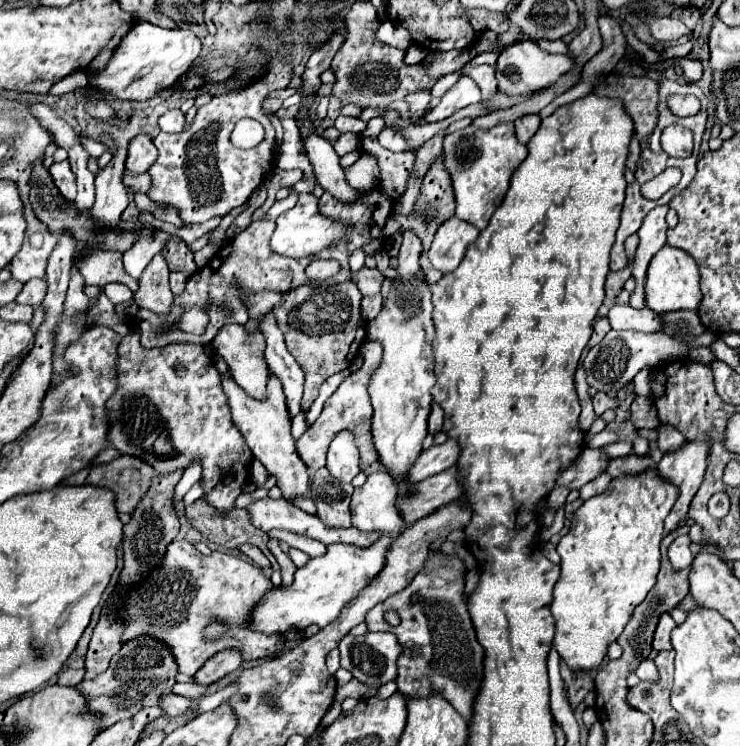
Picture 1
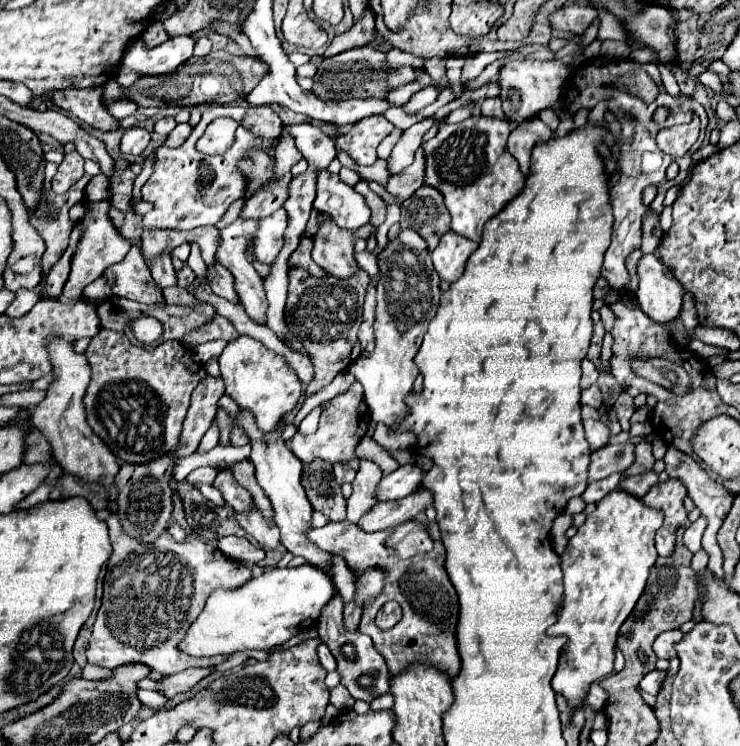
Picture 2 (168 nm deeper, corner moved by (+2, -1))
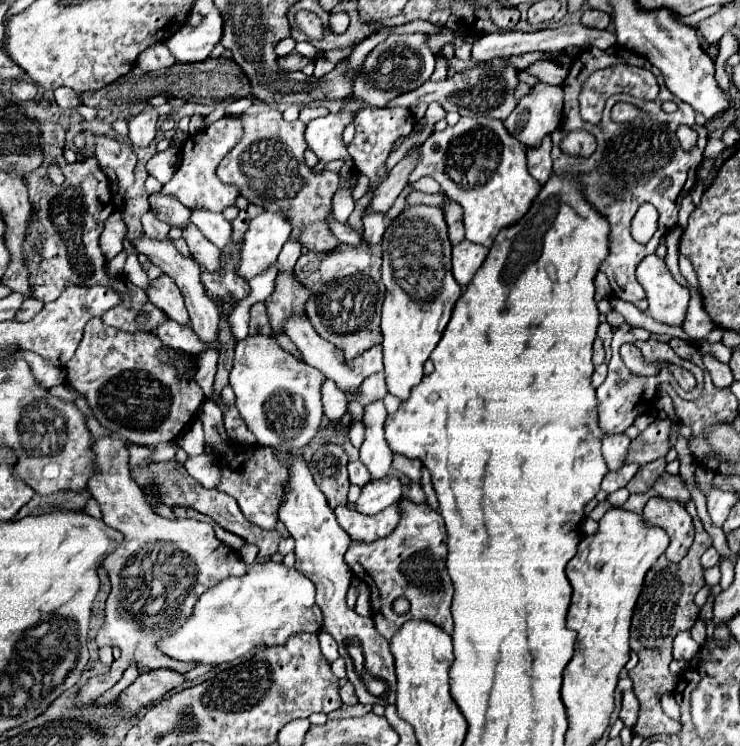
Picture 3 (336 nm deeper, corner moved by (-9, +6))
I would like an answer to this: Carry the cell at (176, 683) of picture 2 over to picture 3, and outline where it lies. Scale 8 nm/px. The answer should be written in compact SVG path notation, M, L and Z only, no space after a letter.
M154 669L154 671L144 671L130 687L126 687L118 701L124 707L124 713L138 713L142 707L146 707L150 701L160 699L172 689L178 689L180 685L186 683L186 675L176 673L172 669Z

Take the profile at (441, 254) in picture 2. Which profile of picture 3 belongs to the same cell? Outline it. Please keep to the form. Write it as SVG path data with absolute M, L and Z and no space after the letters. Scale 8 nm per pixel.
M468 239L452 247L452 273L460 285L468 285L482 261L488 255L488 247L480 247Z

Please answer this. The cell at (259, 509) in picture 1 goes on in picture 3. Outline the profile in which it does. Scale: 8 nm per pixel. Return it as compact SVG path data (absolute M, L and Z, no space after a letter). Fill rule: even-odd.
M400 499L402 519L392 531L392 535L384 539L376 539L376 543L352 543L346 551L346 563L352 569L352 573L364 581L370 587L370 599L372 599L372 619L378 629L378 633L384 639L392 639L392 635L402 627L402 623L410 619L430 621L444 629L444 633L452 635L454 623L452 623L452 595L454 587L450 581L450 575L446 571L446 551L440 545L432 545L426 539L422 539L422 529L426 523L442 523L442 517L432 511L426 503L416 505L408 499ZM398 597L406 597L410 601L410 613L408 615L396 615L392 611L392 601Z

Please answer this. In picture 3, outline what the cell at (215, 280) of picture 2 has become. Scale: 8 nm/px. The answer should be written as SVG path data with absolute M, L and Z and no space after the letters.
M194 225L186 227L182 231L182 237L186 239L190 253L192 253L192 259L196 263L200 263L206 271L218 271L220 269L220 249L212 241L208 241L198 231L198 227L194 227Z

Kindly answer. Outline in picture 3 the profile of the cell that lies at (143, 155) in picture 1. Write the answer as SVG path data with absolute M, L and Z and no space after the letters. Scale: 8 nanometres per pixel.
M148 107L142 113L134 115L128 121L132 145L136 145L136 147L148 147L154 141L154 137L156 137L156 129L158 129L156 125L158 125L158 113L152 107Z

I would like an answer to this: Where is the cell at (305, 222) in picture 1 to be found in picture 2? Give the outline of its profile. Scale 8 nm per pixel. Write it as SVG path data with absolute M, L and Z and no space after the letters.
M275 210L271 216L259 220L257 232L251 236L249 246L253 256L269 264L277 256L277 250L281 250L281 234L285 232L285 210Z

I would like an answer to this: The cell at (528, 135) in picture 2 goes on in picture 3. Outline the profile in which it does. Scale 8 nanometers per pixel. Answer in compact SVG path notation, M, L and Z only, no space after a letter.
M546 135L540 143L540 147L528 147L526 157L528 157L528 171L538 183L546 183L550 173L552 173L552 159L550 159L550 149L552 141L550 135Z

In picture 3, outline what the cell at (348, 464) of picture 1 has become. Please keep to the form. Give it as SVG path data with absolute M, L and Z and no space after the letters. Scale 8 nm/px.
M350 461L348 463L348 473L350 473L350 483L354 483L354 485L364 487L370 481L370 473L364 467L364 463L360 463L360 461Z

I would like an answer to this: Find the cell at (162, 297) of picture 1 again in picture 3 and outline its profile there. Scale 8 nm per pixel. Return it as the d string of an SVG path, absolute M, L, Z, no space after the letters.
M156 193L156 195L150 195L150 207L152 207L152 213L168 223L170 227L188 227L190 225L190 209L184 207L176 197L170 197L170 195L162 195L162 193Z

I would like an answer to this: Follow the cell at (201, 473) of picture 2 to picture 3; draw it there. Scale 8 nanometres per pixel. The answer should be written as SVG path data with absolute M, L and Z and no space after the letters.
M199 419L192 422L188 431L180 436L177 443L182 447L189 457L200 455L204 452L204 432Z

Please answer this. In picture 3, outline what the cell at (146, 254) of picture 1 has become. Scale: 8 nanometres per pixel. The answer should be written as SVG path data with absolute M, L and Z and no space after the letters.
M242 113L226 115L218 121L214 121L212 125L208 125L204 131L192 135L186 143L182 143L178 169L174 171L172 179L162 187L162 191L166 195L176 197L188 209L206 207L206 211L212 211L212 213L222 213L226 207L236 203L236 199L240 197L240 191L236 191L236 187L232 187L228 183L220 183L220 179L216 175L216 167L218 167L220 159L224 159L224 155L228 151L232 151L232 147L236 147L236 143L242 139L240 115Z

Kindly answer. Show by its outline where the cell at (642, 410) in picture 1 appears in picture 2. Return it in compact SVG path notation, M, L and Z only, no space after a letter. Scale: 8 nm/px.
M639 442L635 446L635 464L625 472L625 476L637 476L637 474L645 474L649 470L653 470L655 458L651 454L651 444L649 442Z

